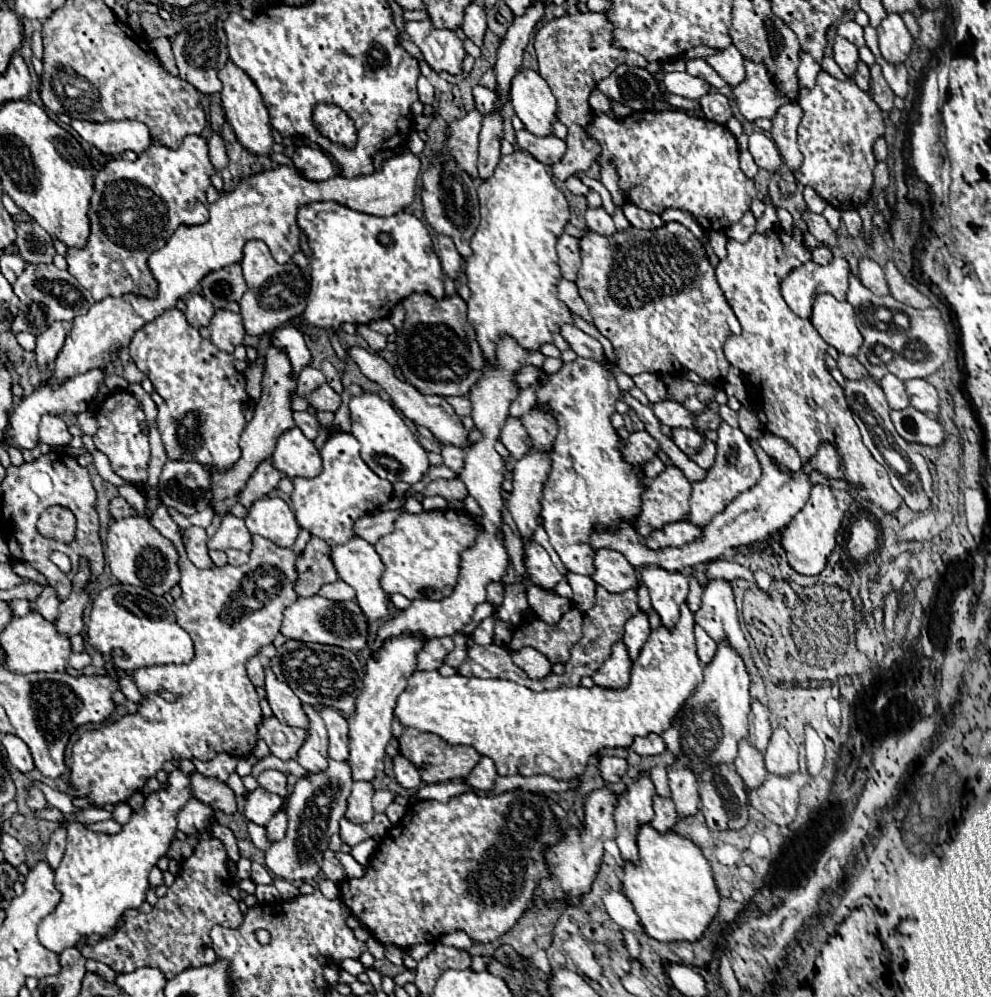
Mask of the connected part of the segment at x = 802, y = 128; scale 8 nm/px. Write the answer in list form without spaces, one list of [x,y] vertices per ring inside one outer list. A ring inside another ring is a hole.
[[[826,70],[818,72],[814,88],[802,88],[798,102],[804,110],[798,126],[798,144],[804,156],[794,178],[810,186],[828,204],[838,210],[860,208],[866,204],[872,188],[872,170],[876,166],[874,142],[884,134],[884,114],[870,96],[856,86],[852,78],[836,80]]]

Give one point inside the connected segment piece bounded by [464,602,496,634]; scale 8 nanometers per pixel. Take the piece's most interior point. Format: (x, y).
(485, 609)

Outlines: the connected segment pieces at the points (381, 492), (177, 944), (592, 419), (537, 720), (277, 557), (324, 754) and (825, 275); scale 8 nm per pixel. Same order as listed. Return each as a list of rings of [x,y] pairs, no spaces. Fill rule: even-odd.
[[[332,432],[330,438],[326,440],[324,448],[320,450],[320,456],[322,456],[322,464],[324,464],[322,472],[316,478],[302,480],[302,482],[295,482],[295,478],[293,478],[294,492],[292,492],[290,498],[292,498],[292,506],[294,506],[296,520],[298,520],[300,528],[308,530],[312,536],[322,538],[328,546],[336,546],[336,544],[348,542],[354,536],[354,532],[352,532],[354,520],[358,520],[360,516],[364,516],[366,512],[370,512],[374,508],[380,508],[382,504],[386,504],[390,500],[392,484],[388,480],[378,478],[366,466],[366,462],[360,458],[360,444],[358,444],[358,440],[354,440],[354,436],[348,434],[348,432]]]
[[[208,824],[202,832],[198,832],[194,854],[184,860],[174,884],[168,888],[166,896],[158,898],[152,912],[140,914],[138,910],[126,910],[118,930],[112,936],[102,938],[94,946],[82,946],[84,958],[102,962],[118,974],[126,974],[142,966],[158,968],[166,980],[170,978],[168,972],[176,976],[186,968],[214,964],[214,950],[208,932],[216,924],[226,928],[240,928],[244,916],[238,902],[228,894],[228,856],[224,844],[212,834],[212,826],[214,824]]]
[[[578,356],[574,362],[562,364],[562,368],[560,368],[556,374],[552,374],[552,376],[548,378],[548,382],[542,384],[540,390],[538,390],[538,402],[540,402],[540,404],[548,404],[548,406],[552,408],[552,414],[554,414],[556,422],[558,422],[558,436],[556,436],[556,440],[554,440],[554,452],[552,452],[552,470],[550,470],[548,480],[546,480],[546,484],[544,484],[544,500],[542,500],[542,512],[540,512],[542,518],[544,518],[544,530],[548,532],[550,544],[552,544],[554,550],[558,550],[558,556],[560,556],[560,560],[564,562],[564,566],[566,566],[570,572],[586,574],[586,576],[590,576],[590,574],[594,572],[594,550],[590,548],[590,534],[592,534],[592,528],[594,528],[596,524],[606,528],[606,526],[616,524],[618,520],[634,522],[636,516],[638,516],[638,512],[640,512],[640,494],[642,494],[642,490],[644,490],[642,480],[638,480],[636,474],[632,472],[632,468],[622,460],[622,456],[620,456],[620,438],[618,438],[616,430],[614,430],[612,424],[610,424],[610,418],[612,418],[612,414],[616,412],[614,404],[622,398],[622,392],[620,392],[620,388],[618,388],[618,384],[616,384],[616,366],[614,366],[612,362],[610,362],[610,368],[606,368],[606,364],[602,364],[602,360],[590,360],[590,358]]]
[[[684,602],[680,608],[680,622],[672,628],[660,624],[650,632],[638,660],[632,666],[630,682],[626,688],[602,688],[602,686],[574,686],[574,688],[556,688],[534,692],[526,686],[520,686],[510,680],[500,678],[464,678],[460,674],[442,676],[434,672],[414,672],[410,676],[406,690],[398,698],[394,714],[404,726],[412,726],[422,732],[432,732],[446,740],[448,744],[468,744],[474,746],[482,756],[494,760],[500,776],[534,776],[548,774],[556,780],[572,780],[584,774],[588,758],[598,754],[602,748],[630,748],[636,736],[662,734],[686,698],[702,682],[702,664],[696,656],[694,644],[694,614]]]
[[[150,486],[146,490],[148,500],[156,500],[156,508],[150,514],[150,524],[168,538],[178,550],[178,568],[180,568],[180,588],[182,596],[174,600],[172,610],[176,614],[176,622],[190,634],[194,642],[194,658],[182,666],[150,666],[138,668],[132,672],[132,680],[142,694],[142,702],[138,704],[138,712],[126,714],[116,722],[104,722],[96,728],[84,732],[78,742],[72,746],[72,768],[70,768],[70,798],[86,798],[90,806],[102,808],[104,804],[128,802],[134,792],[142,792],[146,782],[154,778],[160,770],[164,770],[166,762],[178,762],[182,758],[188,760],[212,760],[218,752],[226,752],[230,756],[246,756],[254,750],[258,732],[256,724],[260,722],[260,698],[246,676],[246,660],[258,654],[260,646],[270,644],[278,632],[282,622],[282,610],[296,602],[294,582],[296,582],[296,554],[292,548],[276,548],[270,540],[262,536],[252,536],[254,548],[250,550],[250,560],[244,566],[224,566],[224,568],[196,568],[182,548],[180,528],[172,520],[168,508],[160,502],[158,486]],[[272,568],[278,572],[278,582],[258,582],[260,576],[272,574]],[[160,690],[174,692],[176,700],[168,702],[158,696]]]
[[[302,706],[308,720],[310,720],[310,728],[308,728],[308,736],[302,744],[302,748],[298,750],[298,758],[296,762],[308,770],[308,772],[322,772],[326,770],[328,762],[328,734],[324,728],[324,720],[320,718],[320,714],[316,712],[314,706]]]
[[[834,258],[830,264],[820,266],[812,260],[794,268],[780,284],[782,296],[792,312],[800,318],[808,318],[812,302],[818,294],[832,294],[834,298],[846,298],[850,266],[844,258]]]

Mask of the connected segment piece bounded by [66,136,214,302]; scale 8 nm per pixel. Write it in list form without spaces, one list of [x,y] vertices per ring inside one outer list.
[[[186,136],[178,150],[170,150],[162,144],[150,144],[134,162],[110,160],[94,178],[94,194],[90,200],[90,236],[84,248],[68,248],[66,262],[68,272],[90,290],[92,298],[98,302],[106,296],[122,296],[126,292],[154,296],[156,280],[152,278],[146,260],[148,256],[162,248],[180,224],[202,224],[208,220],[206,188],[210,186],[210,176],[214,166],[208,160],[208,144],[202,136]]]

